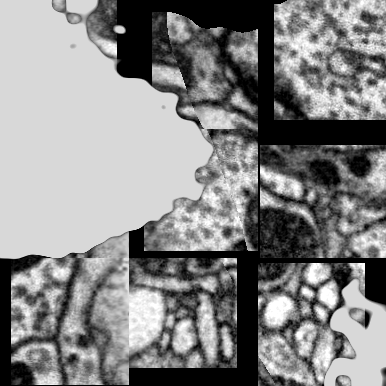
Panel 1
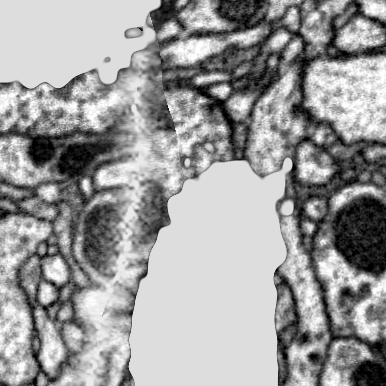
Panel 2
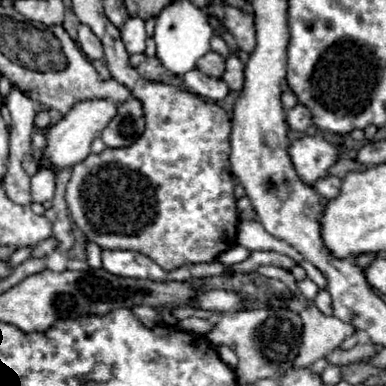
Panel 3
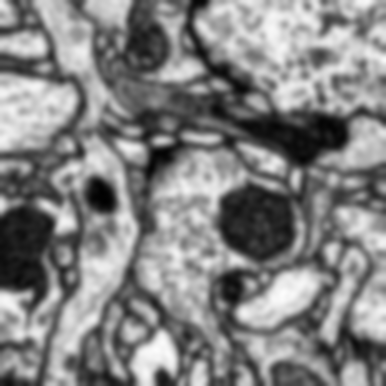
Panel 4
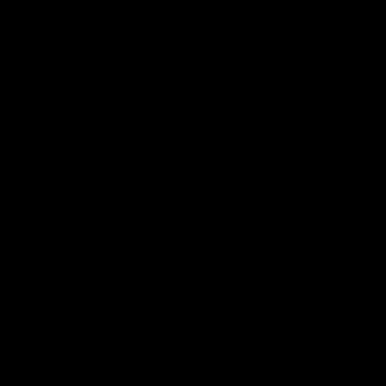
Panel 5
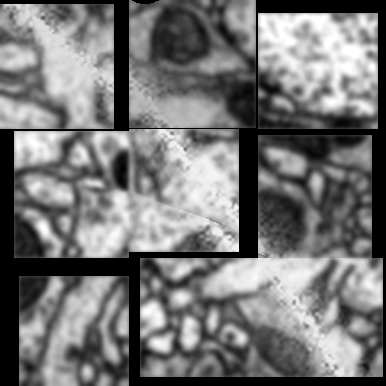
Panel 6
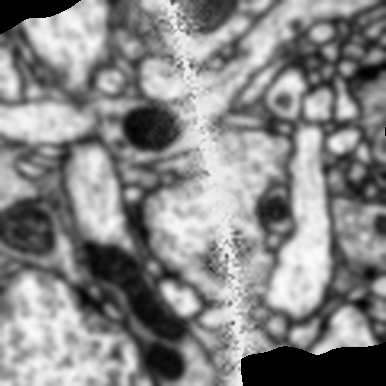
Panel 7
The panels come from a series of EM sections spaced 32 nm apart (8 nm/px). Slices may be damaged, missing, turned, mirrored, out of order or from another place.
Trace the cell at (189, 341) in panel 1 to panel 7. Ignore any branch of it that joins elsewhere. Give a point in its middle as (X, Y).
(343, 142)

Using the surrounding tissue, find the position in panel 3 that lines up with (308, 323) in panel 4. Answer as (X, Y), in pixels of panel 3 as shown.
(44, 116)

